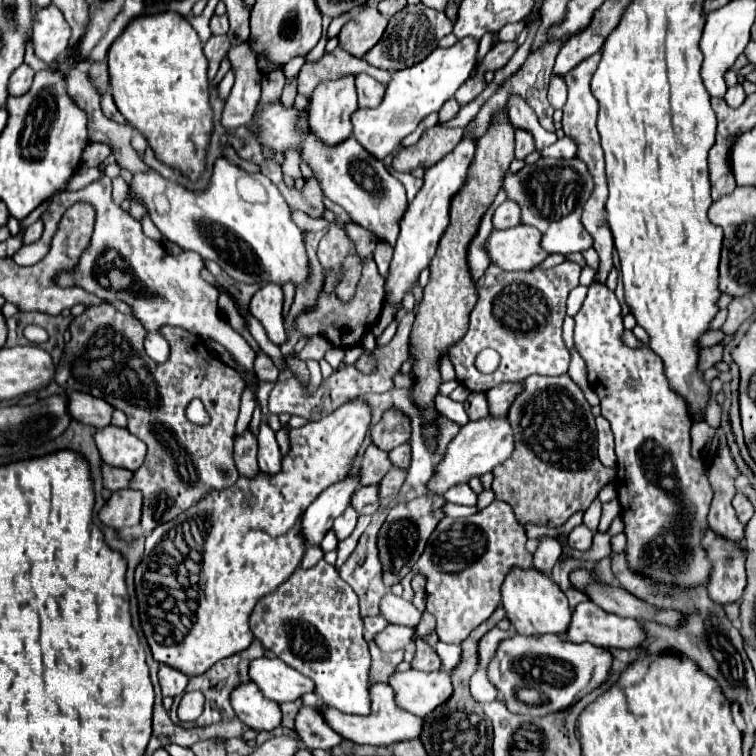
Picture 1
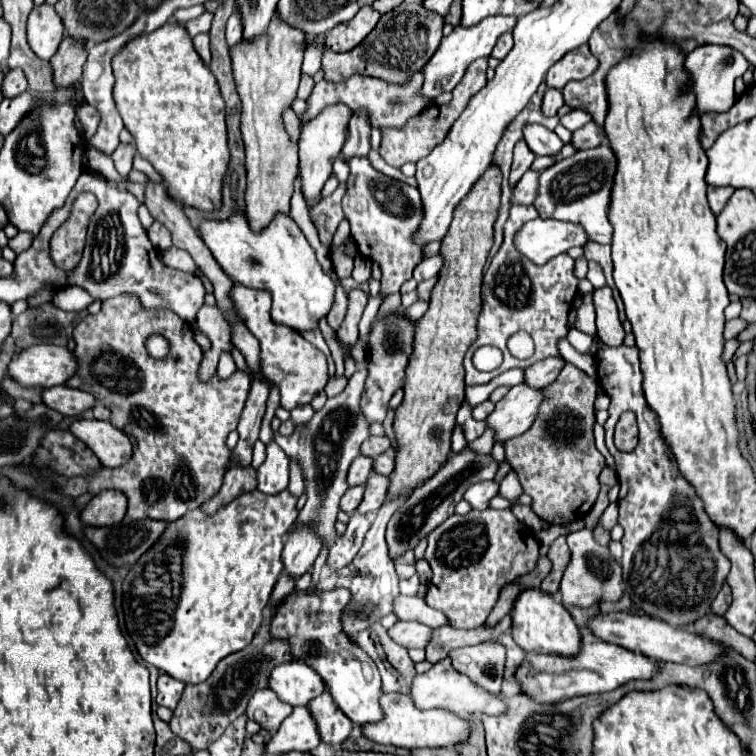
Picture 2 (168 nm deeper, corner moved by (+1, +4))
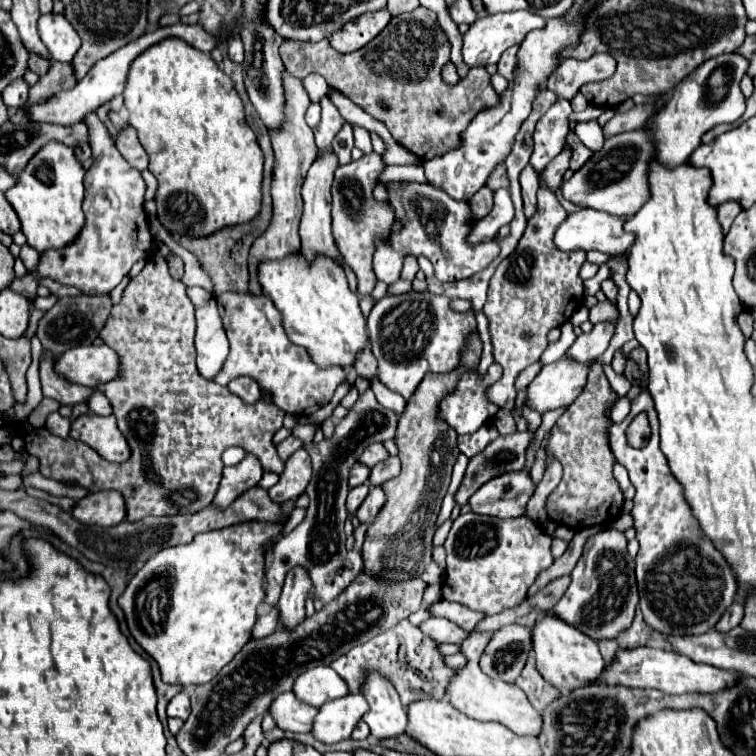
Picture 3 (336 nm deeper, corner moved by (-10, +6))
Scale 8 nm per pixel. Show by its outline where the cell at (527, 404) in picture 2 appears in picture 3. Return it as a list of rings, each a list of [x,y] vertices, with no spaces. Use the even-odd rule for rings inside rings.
[[[570,356],[546,364],[530,382],[526,404],[540,414],[572,404],[584,390],[592,362],[576,362]]]

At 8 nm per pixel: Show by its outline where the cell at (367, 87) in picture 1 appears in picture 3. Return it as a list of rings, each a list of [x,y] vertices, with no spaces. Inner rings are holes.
[[[376,154],[362,156],[360,160],[338,166],[332,182],[332,232],[338,244],[338,250],[344,256],[344,262],[354,270],[358,278],[358,294],[368,296],[374,290],[376,274],[372,270],[372,256],[376,252],[376,240],[386,238],[394,222],[394,208],[388,202],[378,202],[372,194],[380,182],[380,174],[386,168],[386,162]]]

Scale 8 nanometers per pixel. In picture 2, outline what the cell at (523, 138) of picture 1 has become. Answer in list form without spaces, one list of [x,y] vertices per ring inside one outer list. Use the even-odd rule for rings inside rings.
[[[519,140],[519,142],[515,144],[515,152],[513,152],[513,166],[511,166],[511,176],[509,176],[511,186],[523,176],[525,170],[529,170],[533,158],[535,158],[535,154],[533,154],[531,148],[525,144],[525,140]]]

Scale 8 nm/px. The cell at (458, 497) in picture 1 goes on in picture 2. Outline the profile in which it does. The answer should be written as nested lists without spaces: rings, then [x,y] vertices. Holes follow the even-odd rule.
[[[477,482],[473,486],[467,488],[467,492],[463,494],[463,498],[475,508],[475,510],[485,510],[489,500],[493,496],[497,496],[499,486],[495,482]]]

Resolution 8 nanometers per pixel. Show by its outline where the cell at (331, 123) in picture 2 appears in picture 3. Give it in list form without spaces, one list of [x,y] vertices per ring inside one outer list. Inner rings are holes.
[[[324,152],[308,170],[308,176],[304,180],[304,216],[300,222],[300,238],[302,238],[302,254],[308,260],[308,264],[314,262],[316,256],[326,256],[334,260],[336,264],[342,264],[342,254],[338,252],[338,246],[332,236],[332,218],[330,218],[330,184],[332,184],[332,174],[338,168],[338,158],[334,152]]]

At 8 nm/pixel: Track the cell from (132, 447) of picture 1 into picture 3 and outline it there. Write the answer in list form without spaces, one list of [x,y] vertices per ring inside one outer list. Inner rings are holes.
[[[84,414],[72,422],[70,438],[88,444],[108,462],[126,462],[128,460],[128,442],[116,426],[112,416]]]

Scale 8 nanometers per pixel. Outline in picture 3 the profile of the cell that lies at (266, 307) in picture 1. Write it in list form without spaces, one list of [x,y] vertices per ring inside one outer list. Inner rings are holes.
[[[246,292],[246,294],[220,294],[220,296],[216,296],[216,302],[218,302],[218,310],[220,310],[220,318],[222,318],[226,336],[230,340],[230,356],[228,356],[228,362],[224,364],[224,370],[216,376],[218,384],[228,386],[228,382],[238,376],[250,376],[252,380],[258,382],[260,390],[264,394],[268,394],[268,398],[274,406],[278,406],[280,410],[284,410],[286,414],[292,414],[292,416],[300,416],[304,412],[316,412],[332,400],[336,388],[346,380],[344,370],[316,370],[316,366],[312,366],[312,360],[308,358],[308,354],[304,354],[304,350],[300,350],[300,346],[292,344],[290,338],[286,336],[286,330],[282,326],[282,314],[276,310],[276,306],[272,304],[270,298],[266,298],[266,296],[256,298],[254,294]]]

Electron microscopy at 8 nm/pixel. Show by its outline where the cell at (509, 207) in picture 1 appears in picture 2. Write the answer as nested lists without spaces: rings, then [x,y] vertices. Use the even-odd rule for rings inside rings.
[[[527,170],[521,180],[515,184],[513,194],[511,194],[511,206],[531,206],[537,194],[537,176],[539,172]]]

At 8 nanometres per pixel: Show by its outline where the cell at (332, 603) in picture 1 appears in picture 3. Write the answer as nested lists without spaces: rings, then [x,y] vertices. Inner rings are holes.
[[[370,674],[362,688],[370,704],[370,712],[364,714],[364,722],[370,726],[370,732],[376,740],[394,738],[406,732],[406,708],[402,706],[394,686],[384,680],[380,674]]]

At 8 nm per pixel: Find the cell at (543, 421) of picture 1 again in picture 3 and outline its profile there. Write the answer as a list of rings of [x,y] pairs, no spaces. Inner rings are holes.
[[[594,362],[588,374],[588,384],[582,394],[568,406],[568,410],[560,416],[556,426],[552,428],[552,436],[548,442],[548,450],[556,454],[556,458],[564,466],[564,478],[556,486],[556,490],[548,496],[548,518],[560,526],[578,528],[578,526],[594,526],[594,524],[610,524],[620,516],[624,496],[618,490],[618,482],[612,476],[614,454],[608,446],[608,428],[610,418],[606,410],[614,406],[618,394],[612,390],[602,364]]]

